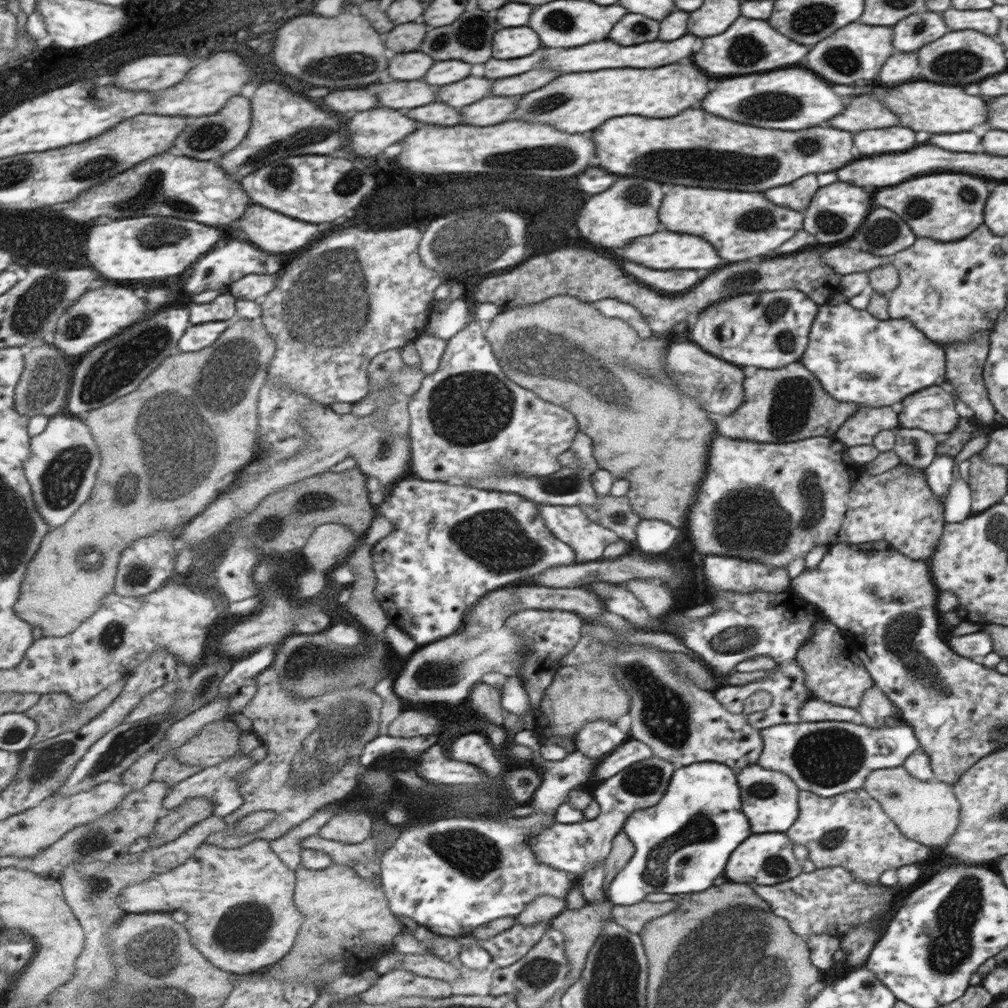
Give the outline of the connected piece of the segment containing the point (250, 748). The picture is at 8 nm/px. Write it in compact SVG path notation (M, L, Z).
M243 732L240 736L240 743L241 751L243 751L241 754L233 756L231 760L227 760L227 762L223 762L223 764L198 769L195 776L180 782L169 792L164 800L164 814L169 814L169 812L181 807L183 803L186 803L187 799L199 797L207 797L216 804L213 814L215 816L225 818L228 814L235 812L235 810L244 803L242 795L242 786L244 785L243 776L254 765L253 760L257 760L256 751L262 746L262 741L259 739L259 736L253 732Z

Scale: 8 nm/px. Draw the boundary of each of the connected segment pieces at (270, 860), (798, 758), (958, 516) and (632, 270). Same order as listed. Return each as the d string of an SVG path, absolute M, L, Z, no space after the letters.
M257 839L241 848L228 849L202 842L182 864L166 873L127 885L121 893L121 905L128 913L182 910L192 922L189 932L196 947L215 966L224 971L248 975L286 958L295 946L304 914L295 904L295 871L289 869L269 846L269 839Z
M903 720L894 726L871 728L857 722L776 724L761 730L762 753L757 764L789 776L799 791L832 797L862 788L871 771L902 766L911 752L920 750L913 729Z
M953 477L944 500L945 523L958 523L973 514L970 511L971 501L971 485L961 477Z
M623 264L623 272L635 276L643 284L651 286L653 290L663 290L663 292L683 292L695 286L701 280L699 272L691 270L651 270L645 266L637 264Z

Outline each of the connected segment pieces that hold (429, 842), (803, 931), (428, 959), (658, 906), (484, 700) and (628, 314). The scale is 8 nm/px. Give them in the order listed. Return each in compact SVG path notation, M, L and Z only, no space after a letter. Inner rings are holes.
M534 729L516 732L513 740L515 745L527 746L531 750L531 763L539 765L537 770L541 776L541 783L538 790L534 791L533 798L529 800L535 811L530 815L514 817L506 821L451 817L427 824L415 823L405 826L400 838L382 858L380 870L382 884L395 915L412 918L418 925L438 935L455 937L471 934L474 928L504 916L516 917L526 904L541 895L553 898L567 896L567 891L575 882L573 875L563 869L554 869L540 863L526 843L526 838L534 836L538 830L543 830L554 822L556 808L567 800L571 785L588 780L594 766L598 765L600 760L589 759L576 751L557 762L543 760L539 754L541 744L537 741Z
M840 866L803 872L782 883L772 885L752 883L751 886L755 894L774 908L775 916L788 921L790 928L804 938L819 933L841 938L851 927L859 925L868 927L887 914L889 903L893 900L893 892L885 892L883 890L885 886L855 880L849 869Z
M431 953L410 954L402 956L402 966L417 976L431 977L448 983L458 979L458 972L450 965Z
M670 900L658 903L641 901L631 906L611 905L610 918L628 931L639 932L645 922L667 914L674 908L675 903Z
M479 683L471 688L467 697L472 708L482 716L483 720L499 726L503 724L500 694L501 691L497 690L495 686Z
M616 298L601 299L593 301L591 306L595 306L595 310L607 318L619 318L619 320L626 322L634 329L638 338L649 338L652 335L652 331L641 312L626 302L621 302Z

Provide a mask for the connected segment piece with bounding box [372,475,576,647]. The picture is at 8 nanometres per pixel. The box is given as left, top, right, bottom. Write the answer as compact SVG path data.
M410 475L399 481L389 496L386 496L384 502L380 504L380 514L388 518L393 524L391 532L374 545L372 550L375 560L375 570L377 572L378 584L375 589L375 596L381 603L383 611L387 612L388 618L392 624L403 632L409 634L411 639L415 641L416 646L434 643L440 639L446 639L449 634L453 634L463 618L463 612L469 604L475 604L483 599L491 591L498 590L501 586L507 586L511 582L517 582L521 578L529 578L536 576L552 566L567 566L575 562L575 552L567 543L560 541L553 536L552 532L544 523L543 516L536 503L526 498L520 497L518 494L506 493L501 491L490 491L487 489L477 489L469 487L465 484L459 485L451 482L426 481L417 476Z

